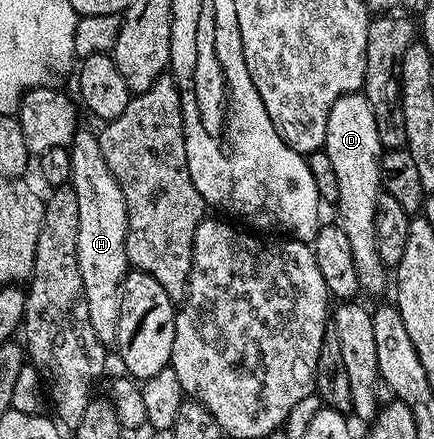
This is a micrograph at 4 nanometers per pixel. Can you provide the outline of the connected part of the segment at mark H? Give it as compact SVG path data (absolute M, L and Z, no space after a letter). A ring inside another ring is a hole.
M77 128L68 154L72 168L70 184L74 195L78 195L78 271L82 271L84 298L90 310L94 335L98 335L103 345L108 347L116 340L120 288L125 275L130 272L126 255L126 199L118 179L114 179L110 167L106 167L106 159L102 159L100 139L95 132Z

